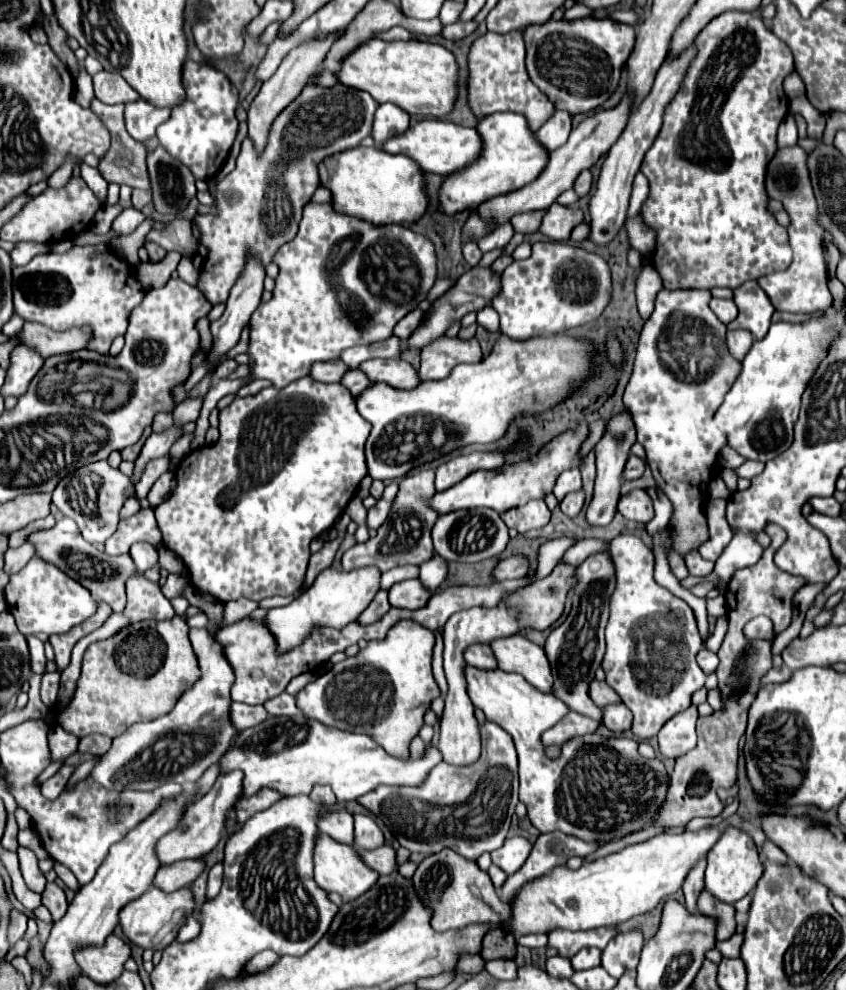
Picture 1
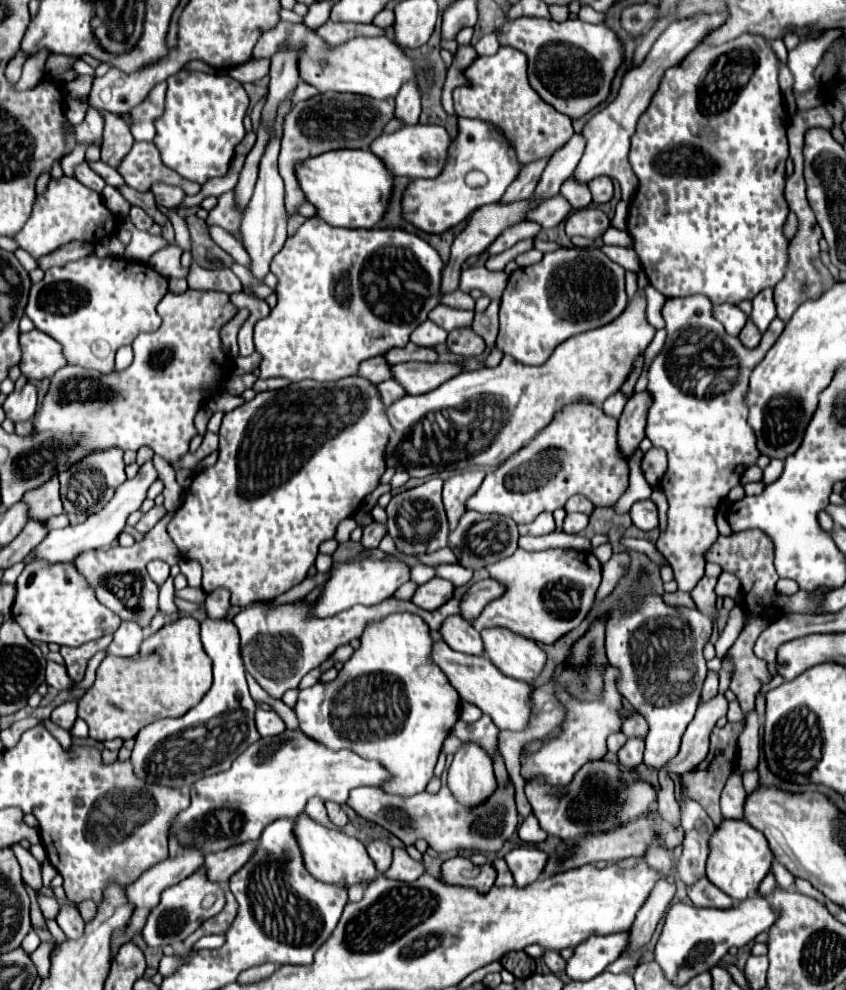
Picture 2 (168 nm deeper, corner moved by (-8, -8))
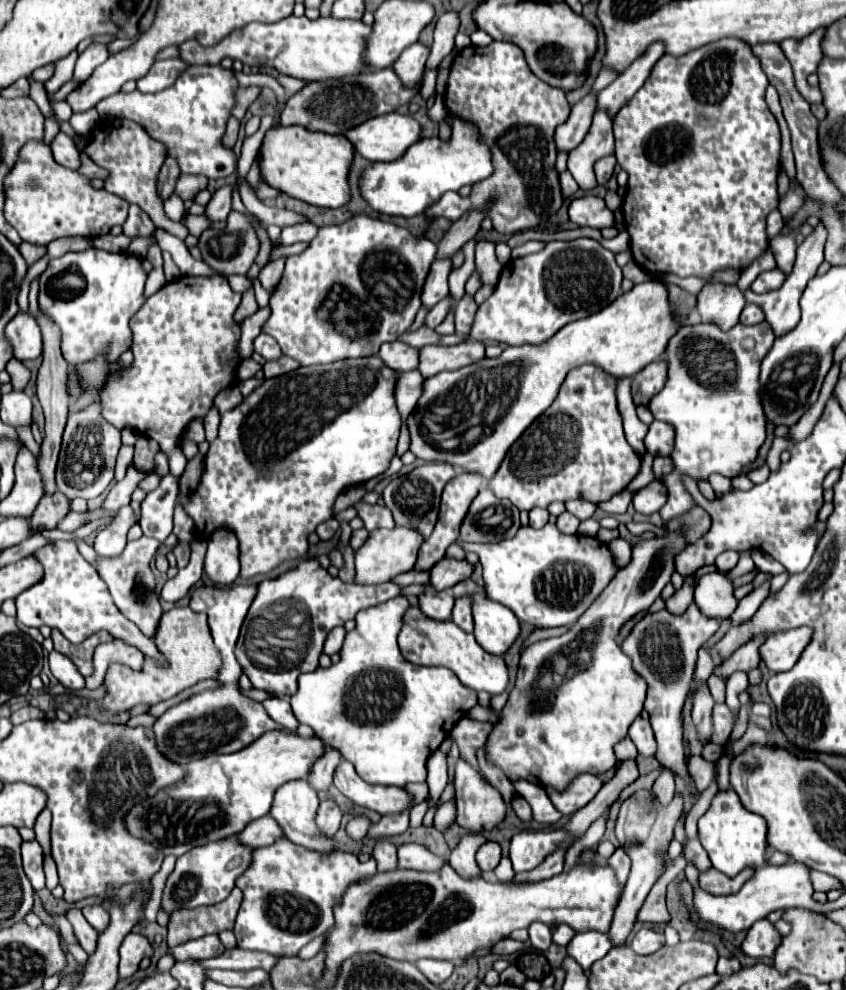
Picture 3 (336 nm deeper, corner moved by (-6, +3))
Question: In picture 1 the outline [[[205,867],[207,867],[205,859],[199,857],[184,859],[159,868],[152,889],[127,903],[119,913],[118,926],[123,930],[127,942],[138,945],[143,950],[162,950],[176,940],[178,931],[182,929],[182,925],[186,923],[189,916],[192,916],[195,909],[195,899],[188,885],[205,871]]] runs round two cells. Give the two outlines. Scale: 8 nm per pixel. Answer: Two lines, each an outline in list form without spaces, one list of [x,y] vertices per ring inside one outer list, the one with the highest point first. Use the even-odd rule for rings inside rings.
[[[203,857],[184,859],[172,863],[172,865],[166,865],[157,870],[153,886],[169,893],[188,887],[205,871],[205,867],[207,867],[207,863],[205,863]]]
[[[152,886],[134,901],[130,901],[119,913],[118,926],[123,930],[127,942],[144,949],[162,950],[176,940],[178,931],[192,916],[195,909],[195,899],[192,889],[183,887],[177,891],[163,892],[159,887]]]

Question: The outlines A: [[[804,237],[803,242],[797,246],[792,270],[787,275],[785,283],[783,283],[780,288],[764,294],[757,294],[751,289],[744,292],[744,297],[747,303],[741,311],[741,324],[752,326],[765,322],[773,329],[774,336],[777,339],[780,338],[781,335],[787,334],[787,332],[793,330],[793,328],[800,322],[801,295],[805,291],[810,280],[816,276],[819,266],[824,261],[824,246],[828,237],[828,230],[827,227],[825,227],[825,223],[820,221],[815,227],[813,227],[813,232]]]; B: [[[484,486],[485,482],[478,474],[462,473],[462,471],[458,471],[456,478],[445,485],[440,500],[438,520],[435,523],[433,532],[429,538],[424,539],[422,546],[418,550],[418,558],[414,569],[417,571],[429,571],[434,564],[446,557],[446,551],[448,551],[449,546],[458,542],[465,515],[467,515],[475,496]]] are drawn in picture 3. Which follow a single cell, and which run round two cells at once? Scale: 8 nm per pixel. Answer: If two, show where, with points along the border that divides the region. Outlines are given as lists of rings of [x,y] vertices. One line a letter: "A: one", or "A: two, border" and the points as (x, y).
A: two, border (747, 302), (754, 302), (762, 310), (764, 321)
B: one

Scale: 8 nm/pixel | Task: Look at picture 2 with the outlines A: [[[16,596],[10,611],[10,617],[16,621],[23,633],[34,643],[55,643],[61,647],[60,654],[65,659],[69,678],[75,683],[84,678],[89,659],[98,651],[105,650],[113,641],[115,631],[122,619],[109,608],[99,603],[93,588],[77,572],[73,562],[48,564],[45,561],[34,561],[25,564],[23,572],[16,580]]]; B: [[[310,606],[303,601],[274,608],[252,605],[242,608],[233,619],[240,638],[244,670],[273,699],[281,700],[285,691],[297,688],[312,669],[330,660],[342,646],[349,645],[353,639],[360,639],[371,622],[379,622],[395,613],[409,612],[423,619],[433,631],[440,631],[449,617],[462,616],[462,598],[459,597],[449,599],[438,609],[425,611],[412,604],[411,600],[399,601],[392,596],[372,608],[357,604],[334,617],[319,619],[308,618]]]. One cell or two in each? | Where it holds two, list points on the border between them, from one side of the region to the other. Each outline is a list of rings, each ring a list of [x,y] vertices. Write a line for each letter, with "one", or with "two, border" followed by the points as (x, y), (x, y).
A: two, border (113, 634), (103, 634), (76, 647), (60, 646)
B: one

